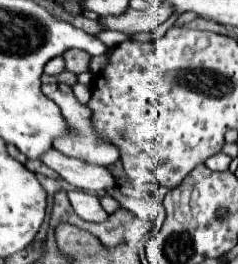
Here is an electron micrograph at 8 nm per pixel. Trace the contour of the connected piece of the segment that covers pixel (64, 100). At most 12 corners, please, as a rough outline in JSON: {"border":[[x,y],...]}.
{"border":[[43,85],[73,127],[55,149],[91,165],[119,161],[119,149],[97,135],[93,111],[71,87]]}

